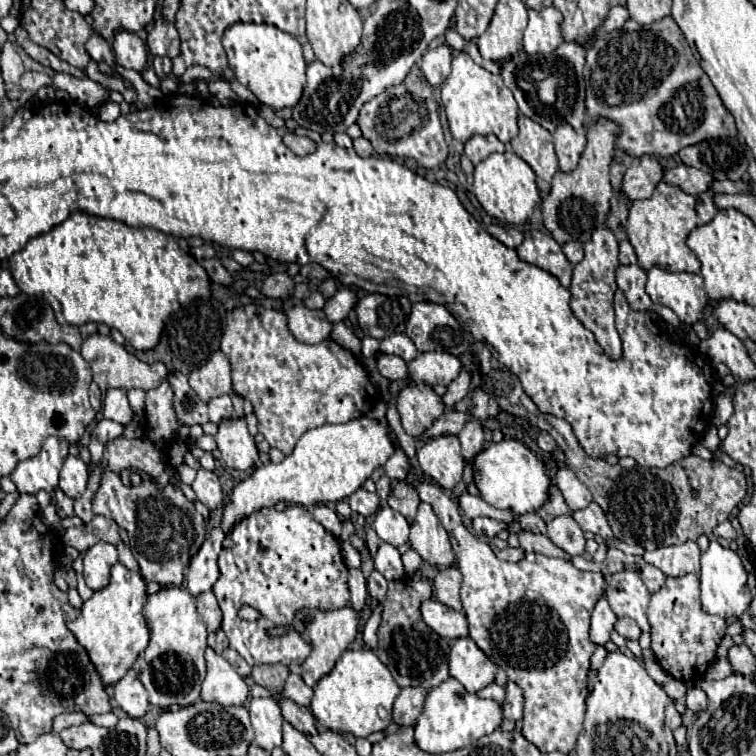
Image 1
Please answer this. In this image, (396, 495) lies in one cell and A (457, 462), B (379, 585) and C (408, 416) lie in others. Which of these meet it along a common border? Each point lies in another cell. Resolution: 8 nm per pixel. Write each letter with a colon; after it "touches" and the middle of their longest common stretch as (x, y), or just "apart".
A: apart
B: apart
C: apart

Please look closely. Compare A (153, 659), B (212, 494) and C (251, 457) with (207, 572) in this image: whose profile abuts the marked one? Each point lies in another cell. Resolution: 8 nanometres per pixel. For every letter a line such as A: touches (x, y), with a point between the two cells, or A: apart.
A: touches (189, 592)
B: apart
C: apart

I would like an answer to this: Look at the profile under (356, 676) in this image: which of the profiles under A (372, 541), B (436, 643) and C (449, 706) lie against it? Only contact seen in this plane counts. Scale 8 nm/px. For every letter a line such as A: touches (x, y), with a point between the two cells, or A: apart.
A: apart
B: touches (388, 669)
C: apart

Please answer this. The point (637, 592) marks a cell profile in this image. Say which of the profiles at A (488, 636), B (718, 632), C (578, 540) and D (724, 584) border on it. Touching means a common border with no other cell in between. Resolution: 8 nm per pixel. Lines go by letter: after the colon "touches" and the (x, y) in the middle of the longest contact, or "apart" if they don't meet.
A: touches (605, 584)
B: touches (647, 613)
C: apart
D: apart

